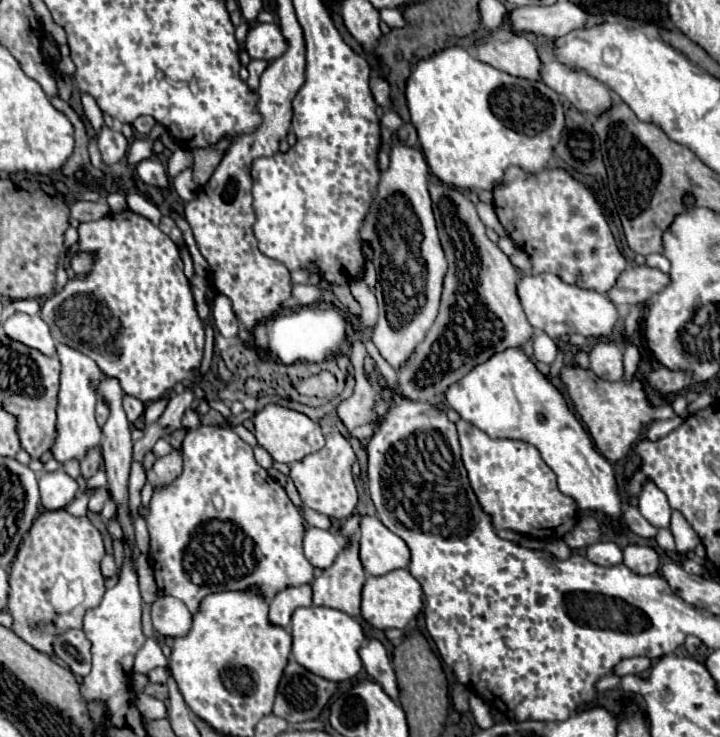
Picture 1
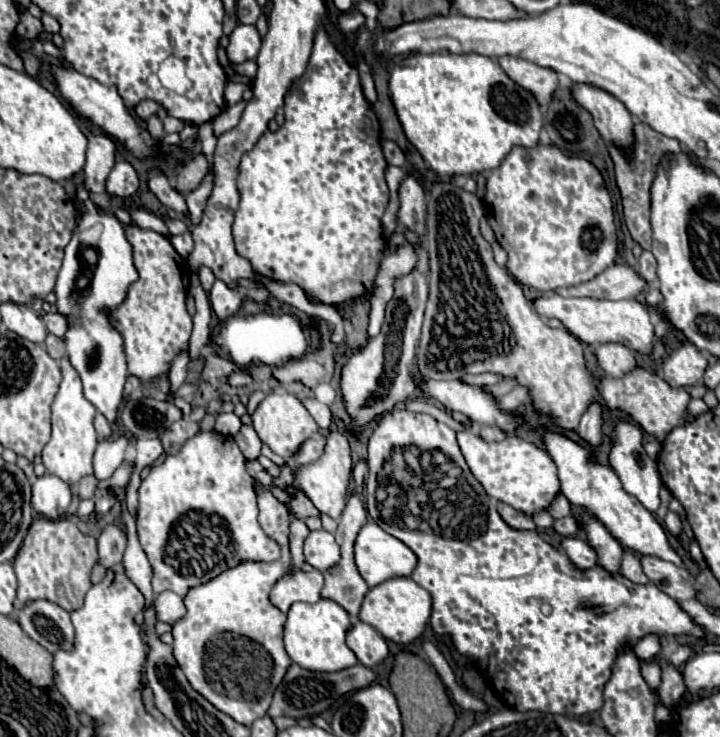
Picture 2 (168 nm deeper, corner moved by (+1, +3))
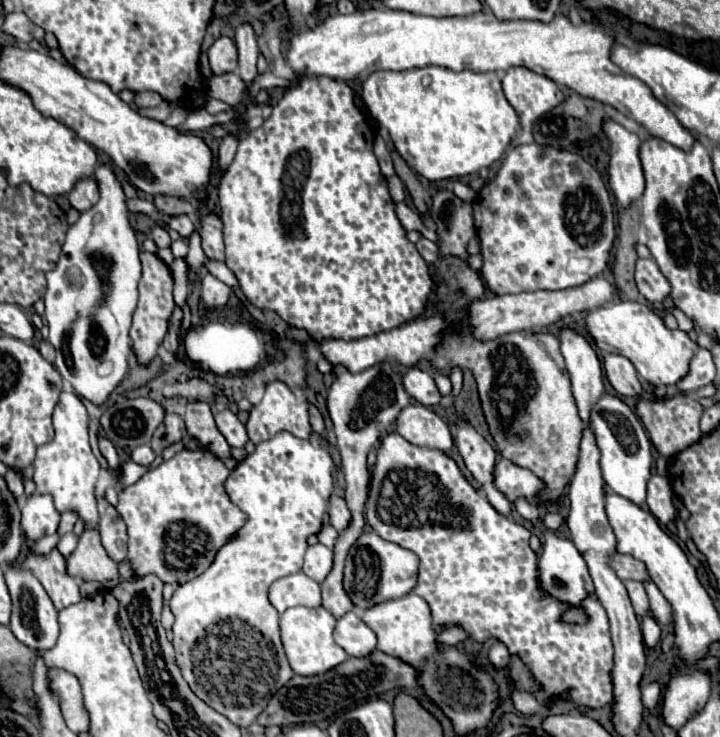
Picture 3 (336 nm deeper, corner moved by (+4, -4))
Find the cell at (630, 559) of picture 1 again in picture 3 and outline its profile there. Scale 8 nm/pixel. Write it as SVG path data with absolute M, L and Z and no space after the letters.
M625 581L625 587L627 587L627 593L629 593L629 599L633 603L633 609L635 609L635 615L641 619L647 615L649 611L649 601L647 601L647 591L643 589L643 583L639 581Z

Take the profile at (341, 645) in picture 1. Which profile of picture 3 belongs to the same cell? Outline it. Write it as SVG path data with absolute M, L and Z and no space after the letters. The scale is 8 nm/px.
M291 607L279 617L281 627L281 641L283 649L287 653L289 665L297 675L311 675L311 673L325 673L327 669L333 669L339 665L339 661L347 659L347 653L335 643L333 629L335 629L335 617L323 609L323 607Z

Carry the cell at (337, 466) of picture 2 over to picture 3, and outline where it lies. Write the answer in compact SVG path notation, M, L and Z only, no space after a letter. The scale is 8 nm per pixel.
M331 495L331 499L329 499L329 517L331 517L331 525L333 525L337 531L343 531L343 529L349 525L351 513L349 513L343 497Z

